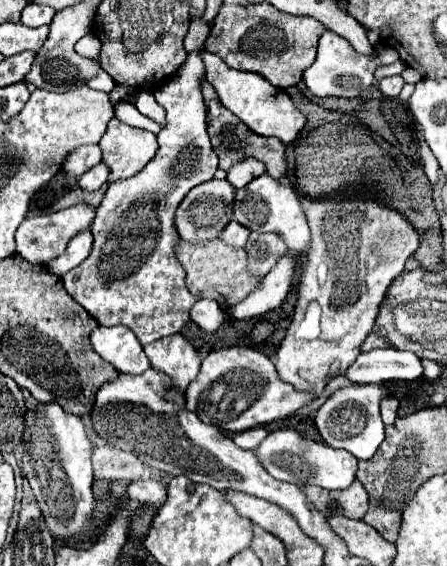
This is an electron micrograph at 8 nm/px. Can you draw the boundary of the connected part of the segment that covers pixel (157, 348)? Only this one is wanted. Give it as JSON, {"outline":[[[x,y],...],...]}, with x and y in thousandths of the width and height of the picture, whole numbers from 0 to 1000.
{"outline":[[[400,588],[324,610],[324,624],[338,638],[338,648],[374,659],[405,694],[414,694],[418,680],[441,666],[450,648],[441,617]]]}

